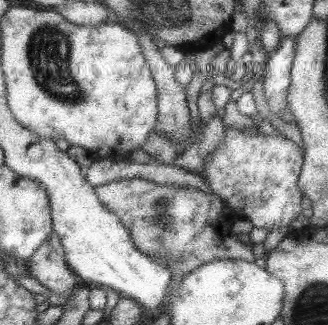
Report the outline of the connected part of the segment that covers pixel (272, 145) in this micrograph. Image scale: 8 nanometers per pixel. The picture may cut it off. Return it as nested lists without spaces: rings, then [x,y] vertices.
[[[223,128],[223,136],[214,147],[214,151],[206,157],[204,157],[204,167],[202,167],[202,171],[200,171],[200,180],[210,188],[210,191],[214,193],[216,196],[219,196],[223,201],[224,206],[232,213],[239,215],[247,222],[250,222],[253,227],[263,228],[264,230],[271,231],[275,228],[280,228],[280,226],[289,226],[290,222],[294,220],[301,213],[302,208],[300,207],[300,201],[302,200],[302,193],[296,184],[297,176],[299,170],[301,168],[301,164],[303,161],[303,150],[300,149],[294,142],[290,140],[286,140],[285,138],[281,138],[280,136],[264,136],[259,131],[256,132],[247,132],[247,130],[233,130],[233,128]]]

